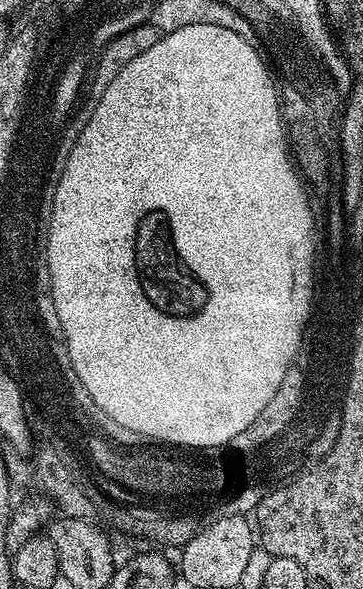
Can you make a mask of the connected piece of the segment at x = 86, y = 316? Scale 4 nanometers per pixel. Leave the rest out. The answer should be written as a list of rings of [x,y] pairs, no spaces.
[[[200,23],[192,27],[180,27],[180,31],[164,33],[154,46],[148,47],[148,51],[136,55],[136,59],[132,59],[132,63],[128,63],[120,71],[120,75],[116,75],[116,79],[112,79],[112,83],[108,83],[108,91],[104,91],[104,95],[100,95],[100,103],[96,103],[96,111],[92,111],[92,119],[88,119],[84,131],[80,131],[80,135],[74,140],[74,146],[65,154],[65,157],[60,165],[61,173],[55,184],[54,202],[51,204],[49,229],[46,233],[46,259],[52,303],[55,304],[55,311],[60,319],[63,337],[70,341],[70,352],[73,353],[76,372],[81,374],[87,388],[90,389],[90,394],[95,397],[95,400],[98,400],[99,404],[103,405],[110,416],[118,418],[118,421],[121,421],[123,425],[129,425],[132,429],[142,430],[144,433],[151,433],[158,437],[167,437],[173,441],[194,442],[197,447],[214,445],[217,442],[225,441],[231,435],[240,434],[240,431],[244,431],[244,427],[248,427],[248,423],[252,423],[252,419],[256,419],[259,409],[266,403],[267,398],[272,396],[275,385],[281,378],[281,373],[287,366],[287,361],[293,354],[295,345],[298,344],[298,330],[301,315],[306,311],[307,292],[314,283],[312,282],[314,275],[316,276],[314,210],[309,205],[303,182],[300,180],[291,154],[288,152],[278,90],[263,54],[251,42],[240,39],[240,35],[236,35],[236,31],[232,31],[228,27],[216,27],[208,23]]]

